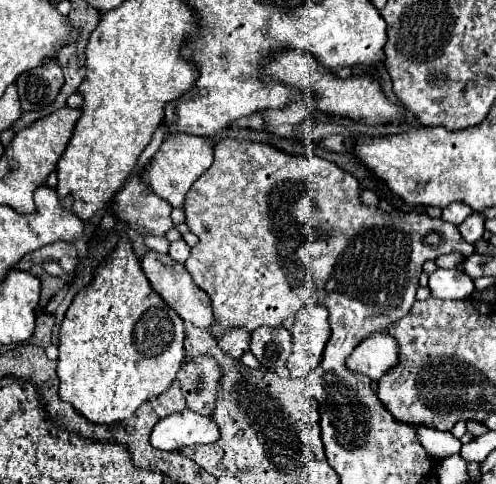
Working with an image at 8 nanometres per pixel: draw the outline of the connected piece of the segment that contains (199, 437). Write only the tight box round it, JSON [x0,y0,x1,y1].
[150,409,220,451]

